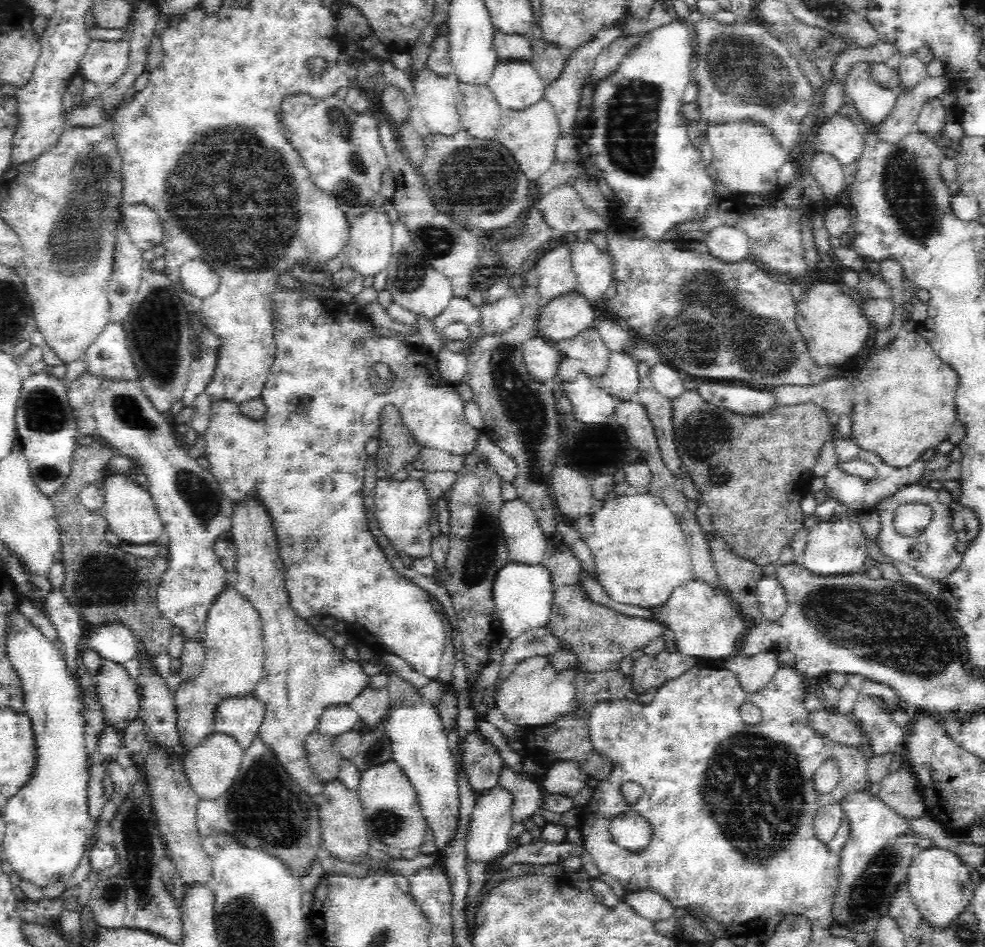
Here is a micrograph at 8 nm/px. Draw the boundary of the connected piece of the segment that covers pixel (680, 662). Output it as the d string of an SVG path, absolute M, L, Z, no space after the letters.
M664 650L656 656L644 654L634 662L630 670L632 692L642 696L652 688L658 688L658 690L666 688L666 684L672 684L684 672L690 672L696 666L702 666L702 660L684 656L680 650L674 650L674 652Z

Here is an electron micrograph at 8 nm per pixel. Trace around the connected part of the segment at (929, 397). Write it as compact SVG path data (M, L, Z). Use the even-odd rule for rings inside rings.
M922 330L908 332L904 338L896 338L882 352L870 356L870 360L858 372L854 386L856 398L850 412L850 440L860 450L876 454L882 464L890 468L910 468L918 460L928 460L936 446L948 440L950 426L956 420L954 398L958 390L958 374L954 368L938 360L938 356L932 352L932 344L922 336Z

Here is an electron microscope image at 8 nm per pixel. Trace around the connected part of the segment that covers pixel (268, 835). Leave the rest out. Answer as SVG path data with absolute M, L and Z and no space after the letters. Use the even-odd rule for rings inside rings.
M260 740L244 752L234 786L218 800L200 802L198 832L202 840L208 836L230 836L246 850L266 852L278 858L294 880L304 878L310 866L324 856L320 852L324 848L320 804L286 774Z

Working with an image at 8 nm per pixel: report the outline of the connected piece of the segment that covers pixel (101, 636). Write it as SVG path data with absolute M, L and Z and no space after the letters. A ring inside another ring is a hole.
M106 624L92 628L90 648L106 662L106 664L126 664L136 656L138 638L124 628L122 624Z

